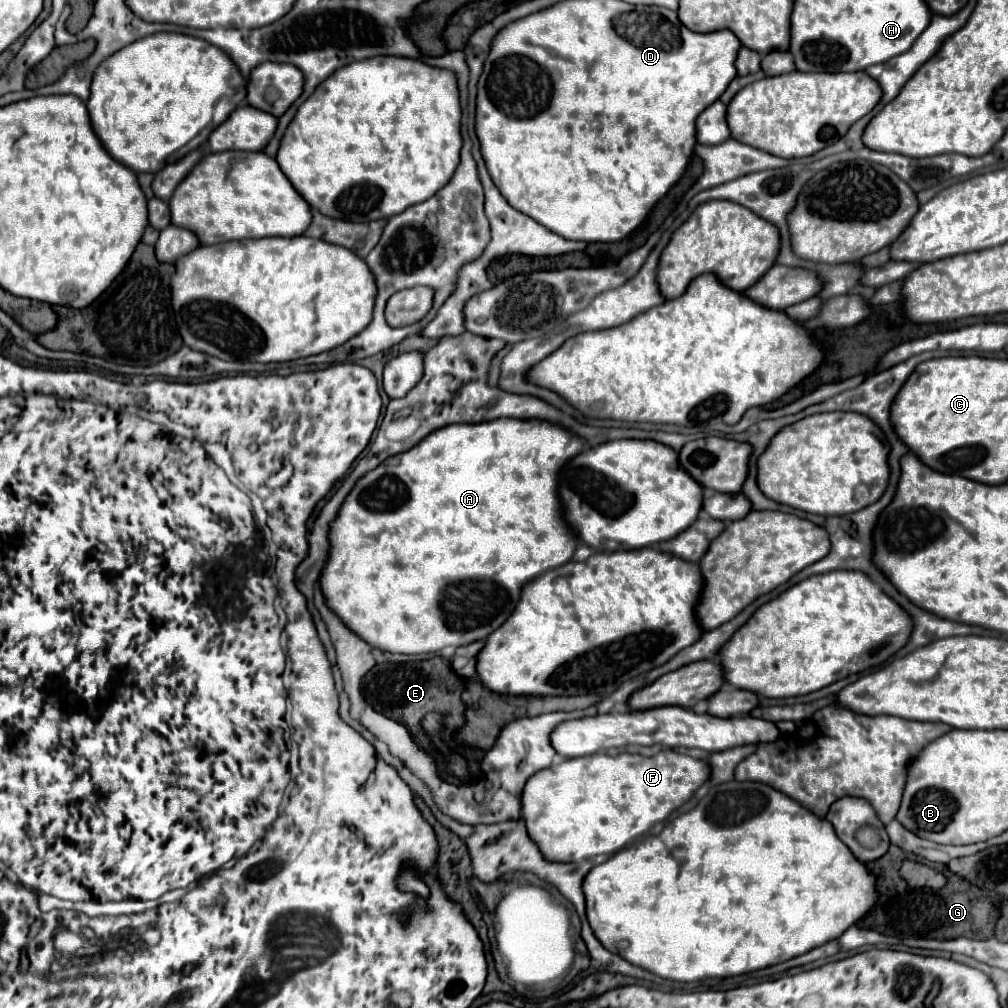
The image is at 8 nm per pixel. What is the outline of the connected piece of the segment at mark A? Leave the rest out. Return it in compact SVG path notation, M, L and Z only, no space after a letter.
M497 418L495 422L455 424L439 428L431 432L427 440L419 442L415 448L387 458L383 464L379 464L375 470L371 470L357 482L357 486L351 490L345 504L341 506L337 520L331 524L329 560L321 572L321 588L325 598L329 600L327 602L329 608L341 620L345 620L351 626L351 630L355 630L355 634L359 634L367 644L383 652L429 654L439 652L445 646L457 648L487 638L511 616L519 602L521 588L527 582L531 582L539 574L545 574L547 570L563 566L573 558L579 540L571 526L567 526L567 520L563 520L563 504L559 502L557 476L561 466L565 466L567 460L579 456L579 452L583 450L585 440L563 426L555 426L555 422L539 422L533 418L531 422L519 422L515 418Z

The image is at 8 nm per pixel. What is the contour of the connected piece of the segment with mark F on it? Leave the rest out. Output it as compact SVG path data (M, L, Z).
M661 750L653 756L621 752L617 756L593 754L583 758L571 758L561 762L559 766L545 768L543 772L531 776L521 796L523 818L527 822L529 836L535 840L547 860L579 862L597 854L613 854L625 844L631 844L655 822L665 820L675 808L683 806L705 782L707 762L679 754L675 750Z

